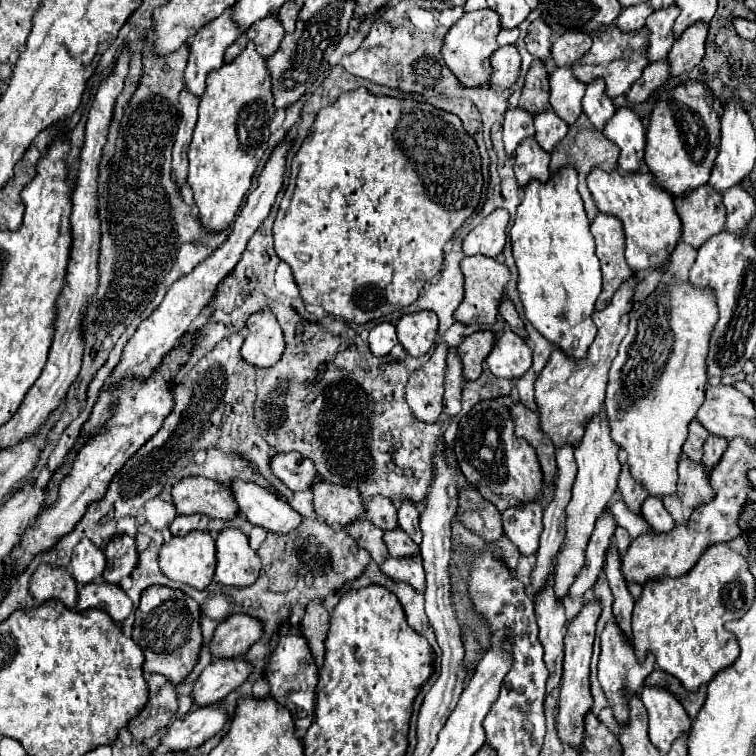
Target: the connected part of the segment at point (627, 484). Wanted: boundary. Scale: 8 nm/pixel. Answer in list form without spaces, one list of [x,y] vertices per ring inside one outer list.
[[[624,465],[622,471],[620,471],[620,477],[618,477],[618,491],[622,493],[624,505],[626,505],[632,513],[636,513],[636,515],[642,517],[640,507],[642,507],[642,501],[648,497],[648,493],[646,493],[646,489],[642,489],[640,485],[634,483],[628,465]]]

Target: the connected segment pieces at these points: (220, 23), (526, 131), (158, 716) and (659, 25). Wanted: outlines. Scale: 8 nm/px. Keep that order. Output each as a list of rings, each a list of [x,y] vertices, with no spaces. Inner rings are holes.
[[[226,9],[218,19],[204,25],[190,39],[190,57],[184,71],[184,85],[194,97],[202,97],[210,71],[224,65],[224,51],[238,39],[240,29],[232,21],[232,9]]]
[[[510,109],[510,111],[506,111],[502,129],[504,129],[502,131],[504,133],[504,137],[502,137],[504,149],[506,149],[508,157],[514,157],[520,141],[534,135],[534,117],[530,113],[526,113],[524,109]]]
[[[150,675],[148,689],[150,689],[148,705],[138,717],[134,717],[128,723],[128,731],[132,733],[132,739],[138,743],[144,739],[150,739],[162,727],[166,727],[178,709],[176,689],[166,677]]]
[[[670,5],[668,9],[660,9],[656,13],[652,13],[646,19],[646,29],[648,29],[648,61],[662,61],[668,57],[672,45],[674,45],[674,35],[672,35],[672,25],[678,17],[678,9],[674,5]]]

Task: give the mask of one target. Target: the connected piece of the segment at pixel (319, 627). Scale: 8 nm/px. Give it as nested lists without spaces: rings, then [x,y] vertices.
[[[310,601],[302,619],[302,635],[306,635],[314,663],[320,667],[324,661],[324,639],[328,633],[328,613],[322,601]]]

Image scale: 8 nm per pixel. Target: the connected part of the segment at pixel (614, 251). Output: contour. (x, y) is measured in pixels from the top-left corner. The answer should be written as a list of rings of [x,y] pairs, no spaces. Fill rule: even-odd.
[[[598,213],[590,225],[596,243],[596,257],[600,259],[602,269],[602,293],[596,301],[596,311],[602,311],[618,287],[632,277],[630,267],[624,259],[624,233],[616,217]]]

